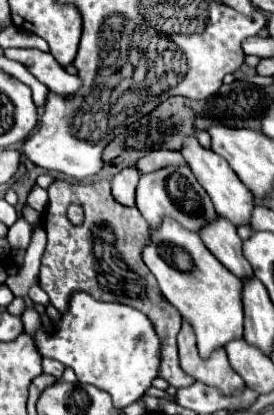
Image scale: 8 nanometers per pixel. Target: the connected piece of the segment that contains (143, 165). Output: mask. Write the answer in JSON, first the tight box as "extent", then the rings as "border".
{"extent":[135,149,187,173],"border":[[[167,149],[151,151],[135,163],[135,167],[141,173],[151,173],[155,169],[163,169],[165,165],[187,165],[187,163],[185,163],[181,151],[167,151]]]}

